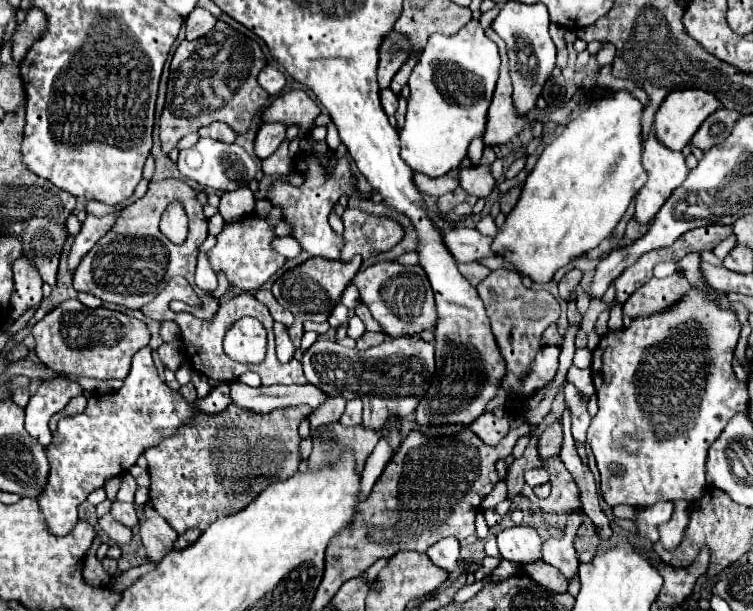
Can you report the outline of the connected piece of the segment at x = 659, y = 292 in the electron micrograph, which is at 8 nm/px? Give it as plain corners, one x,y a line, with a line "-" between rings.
678,272
668,278
652,278
624,302
622,310
630,318
652,314
656,310
666,310
668,306
672,306
672,302
678,302
688,288
688,280

